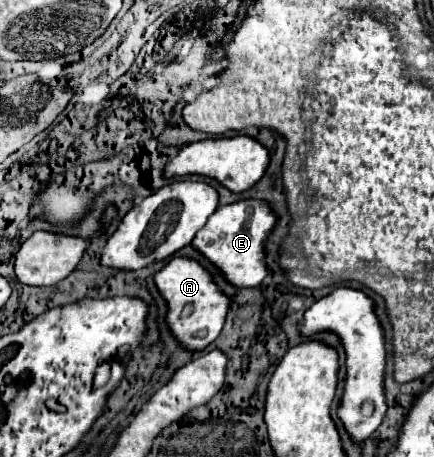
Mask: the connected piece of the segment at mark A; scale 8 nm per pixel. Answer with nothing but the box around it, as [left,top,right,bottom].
[154,257,230,351]

